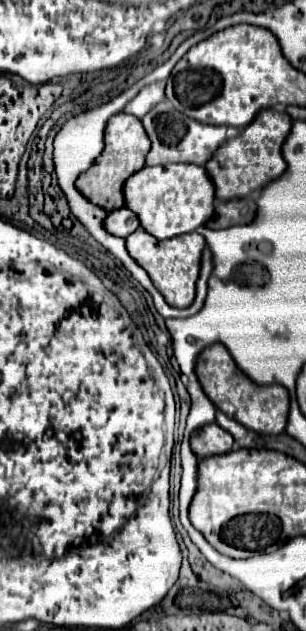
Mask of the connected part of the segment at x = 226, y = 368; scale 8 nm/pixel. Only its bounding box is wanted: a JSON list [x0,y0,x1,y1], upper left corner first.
[195,343,289,435]

